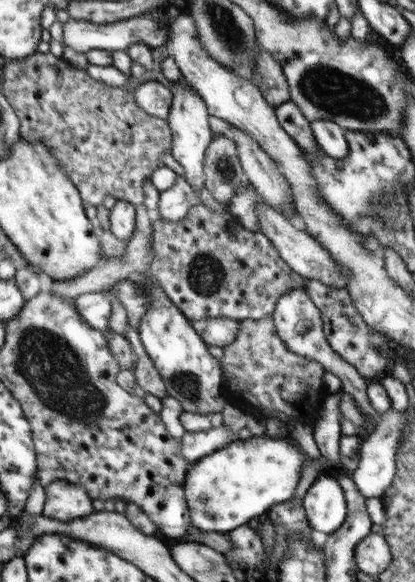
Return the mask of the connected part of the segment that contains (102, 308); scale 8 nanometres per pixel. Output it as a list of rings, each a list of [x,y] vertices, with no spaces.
[[[103,292],[90,293],[77,296],[77,311],[80,311],[81,318],[85,319],[93,329],[106,331],[108,320],[112,313],[111,303],[108,295]]]

